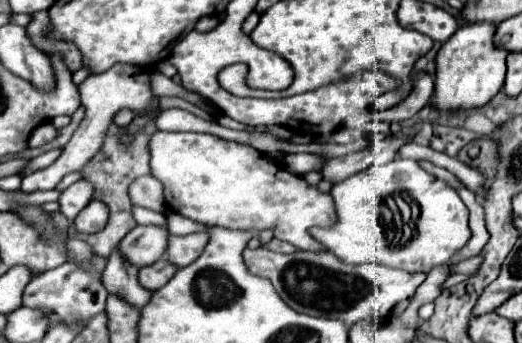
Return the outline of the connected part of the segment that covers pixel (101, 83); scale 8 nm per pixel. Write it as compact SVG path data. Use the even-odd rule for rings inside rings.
M121 62L113 64L103 74L91 74L89 78L85 78L79 84L79 94L81 94L81 104L85 106L85 118L83 118L81 126L75 130L73 138L69 140L69 144L63 148L61 156L51 166L41 168L23 178L23 184L21 184L23 192L53 190L65 174L79 172L99 152L99 148L103 144L103 136L105 136L113 116L123 108L131 108L131 104L137 104L137 110L143 110L153 98L153 92L149 86L149 70L143 66L131 66L131 64L121 64Z

